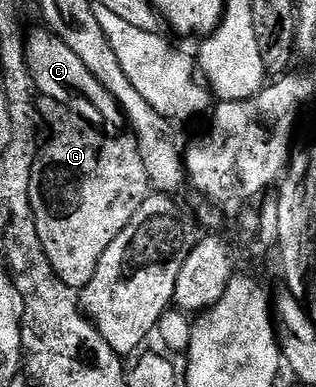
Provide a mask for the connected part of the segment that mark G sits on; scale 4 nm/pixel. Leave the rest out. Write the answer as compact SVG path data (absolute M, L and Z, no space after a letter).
M66 113L62 121L51 123L50 138L47 141L45 138L36 163L32 163L28 195L36 223L36 235L40 235L44 255L48 255L48 263L52 263L56 275L60 275L63 283L75 291L81 291L90 282L92 275L96 275L96 267L104 251L108 251L112 239L129 230L132 215L136 215L140 203L144 203L144 199L152 193L137 140L130 135L110 136L114 137L105 137L100 130L93 129L80 114Z

